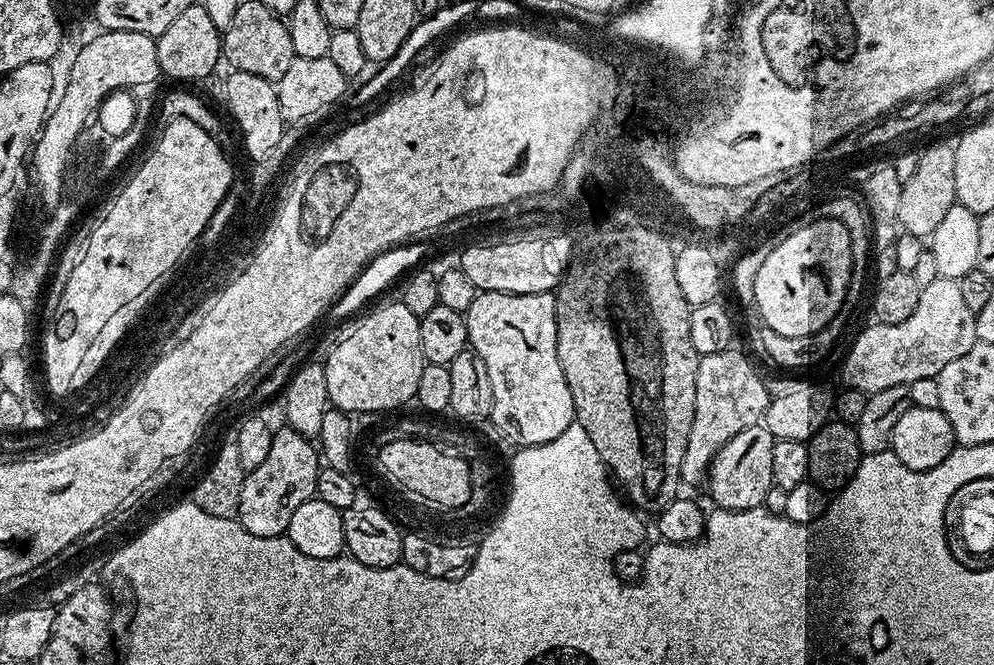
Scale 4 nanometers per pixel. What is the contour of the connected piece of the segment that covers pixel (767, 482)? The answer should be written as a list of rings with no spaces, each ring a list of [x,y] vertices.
[[[759,423],[742,430],[742,434],[734,434],[734,438],[730,438],[730,442],[726,442],[726,446],[722,446],[718,454],[714,454],[712,465],[708,467],[706,489],[708,488],[709,494],[712,495],[713,505],[716,508],[750,510],[763,505],[766,494],[770,494],[770,490],[774,487],[772,475],[774,474],[773,455],[776,442],[770,430],[766,430],[763,423]]]

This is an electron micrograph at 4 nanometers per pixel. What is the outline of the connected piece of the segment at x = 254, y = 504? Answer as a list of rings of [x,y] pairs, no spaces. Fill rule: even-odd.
[[[281,426],[280,429],[277,427],[273,431],[266,459],[245,475],[235,519],[247,532],[258,538],[285,535],[294,510],[298,510],[302,502],[315,497],[321,467],[322,457],[317,445],[309,437],[287,426]]]

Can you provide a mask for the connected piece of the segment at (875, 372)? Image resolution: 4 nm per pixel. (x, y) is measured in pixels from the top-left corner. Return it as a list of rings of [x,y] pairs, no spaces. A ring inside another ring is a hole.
[[[941,276],[934,282],[930,282],[930,286],[921,288],[918,307],[915,308],[914,314],[910,314],[910,318],[906,318],[906,322],[869,324],[869,328],[864,328],[857,334],[852,349],[844,356],[844,369],[840,372],[841,378],[844,379],[843,383],[847,387],[869,394],[878,390],[887,390],[889,386],[910,385],[918,379],[937,377],[949,362],[954,362],[954,358],[962,358],[962,354],[966,354],[966,350],[970,350],[978,342],[976,313],[971,312],[966,306],[960,290],[960,282]]]

